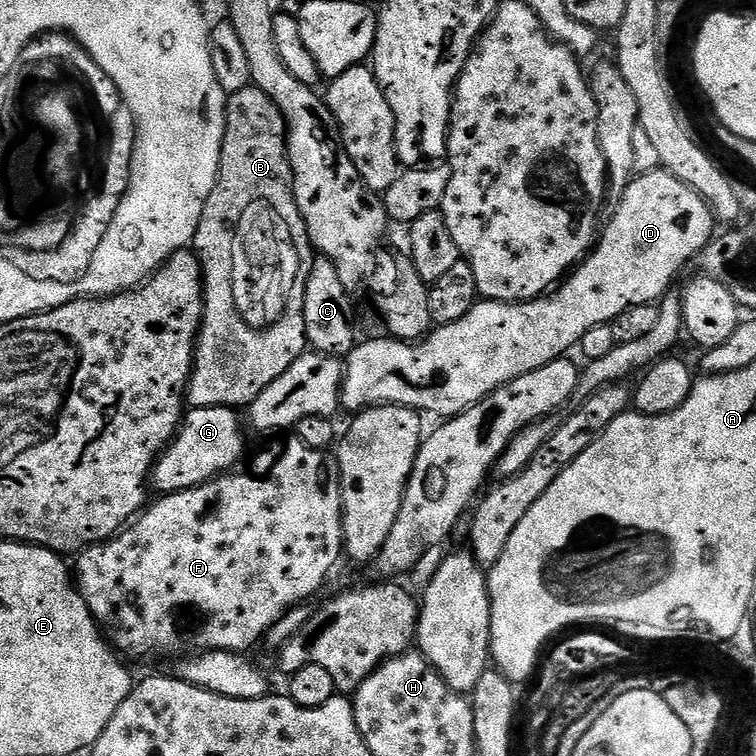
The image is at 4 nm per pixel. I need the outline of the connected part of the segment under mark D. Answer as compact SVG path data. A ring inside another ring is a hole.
M663 170L640 172L632 179L609 220L612 221L605 228L603 225L588 255L551 294L522 300L519 304L481 299L458 322L433 327L424 339L415 342L361 339L343 361L340 408L355 414L378 404L401 404L421 414L433 412L439 418L460 416L503 384L561 359L571 348L573 351L590 326L611 324L615 316L630 306L659 301L671 289L668 287L672 279L699 257L714 236L714 217L708 204L677 176Z

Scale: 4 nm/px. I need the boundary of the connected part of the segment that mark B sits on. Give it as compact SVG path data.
M254 86L243 88L228 96L226 130L222 142L218 178L206 202L206 210L202 210L202 222L198 222L198 230L191 243L196 256L200 259L200 270L204 273L204 317L200 320L200 335L196 338L196 355L186 393L187 403L194 408L243 409L251 404L254 398L258 398L258 394L262 394L262 390L266 390L266 386L270 386L274 378L281 376L295 360L304 355L308 343L303 324L303 296L306 294L307 276L293 274L290 277L291 280L298 280L290 298L290 312L286 318L278 316L278 320L274 322L280 324L266 334L250 332L252 326L242 322L244 310L240 308L234 316L230 308L230 280L239 280L245 275L246 261L252 260L252 252L244 249L244 244L248 244L252 236L244 232L240 240L234 240L234 234L224 225L226 213L229 212L232 202L238 198L246 198L244 208L256 208L256 212L260 212L262 202L280 204L288 212L295 212L292 208L292 202L296 200L292 189L292 167L288 161L288 127L282 118L282 110L278 110L278 106L274 106L274 102L270 102L270 98L266 98L266 94L262 94L262 90Z

